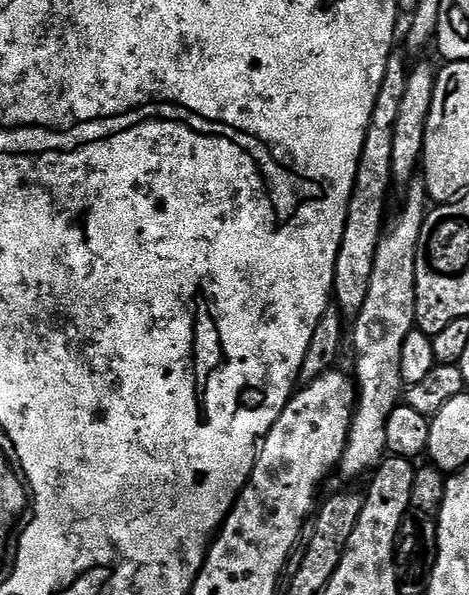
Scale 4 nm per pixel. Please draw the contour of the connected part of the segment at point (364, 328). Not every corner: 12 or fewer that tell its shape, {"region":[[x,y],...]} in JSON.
{"region":[[426,185],[405,189],[353,317],[358,402],[337,471],[373,473],[404,396]]}

